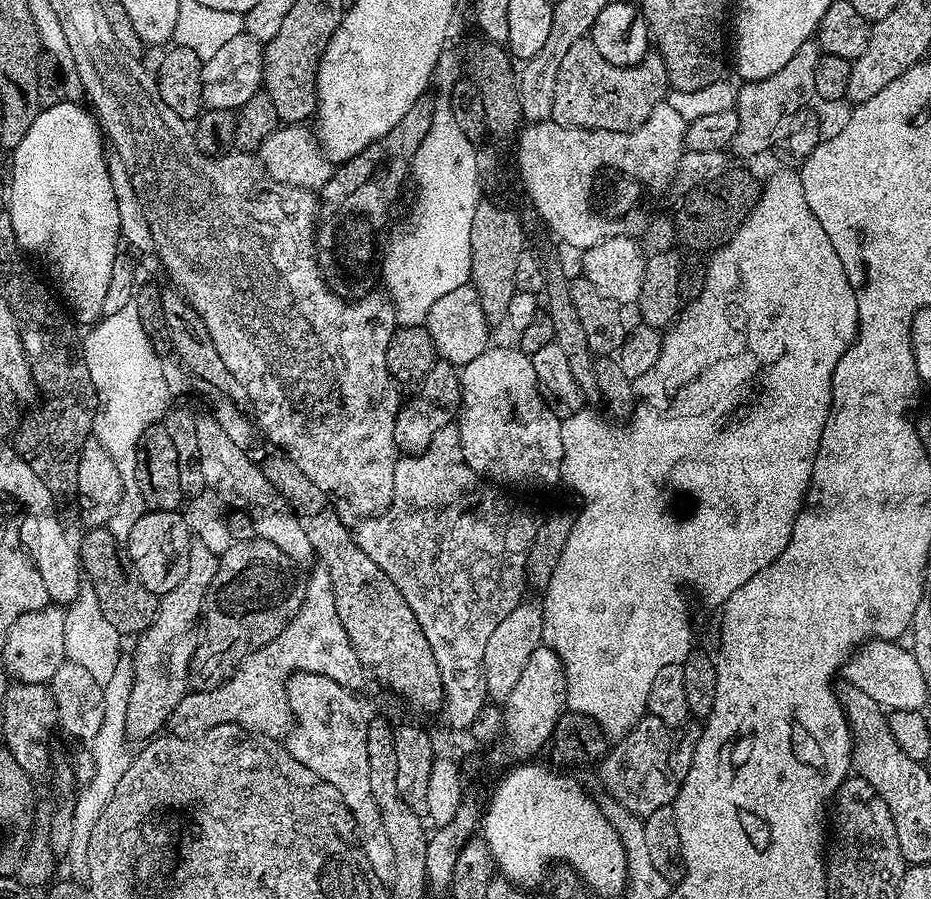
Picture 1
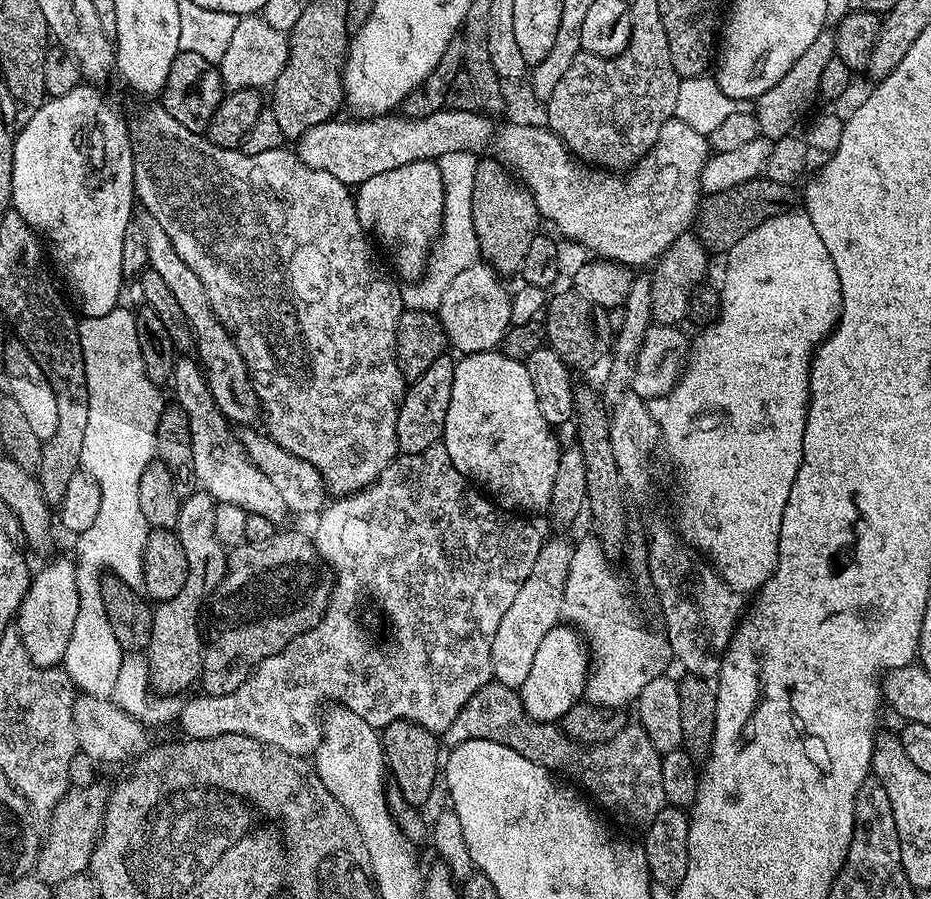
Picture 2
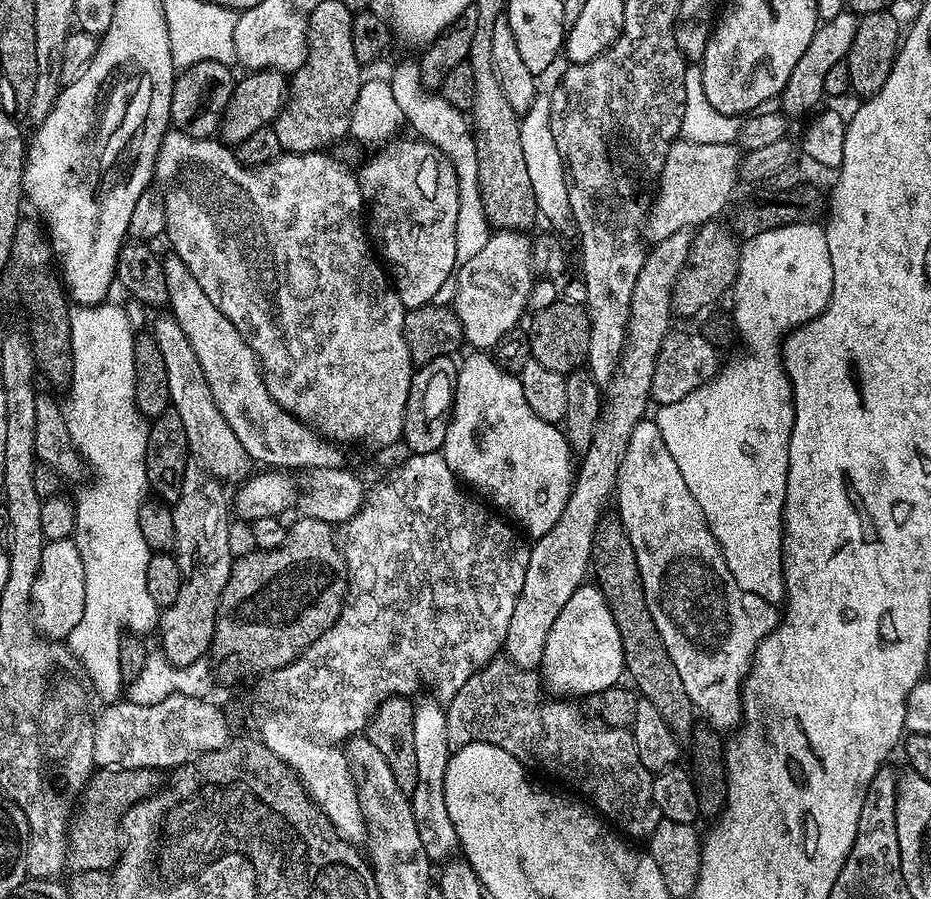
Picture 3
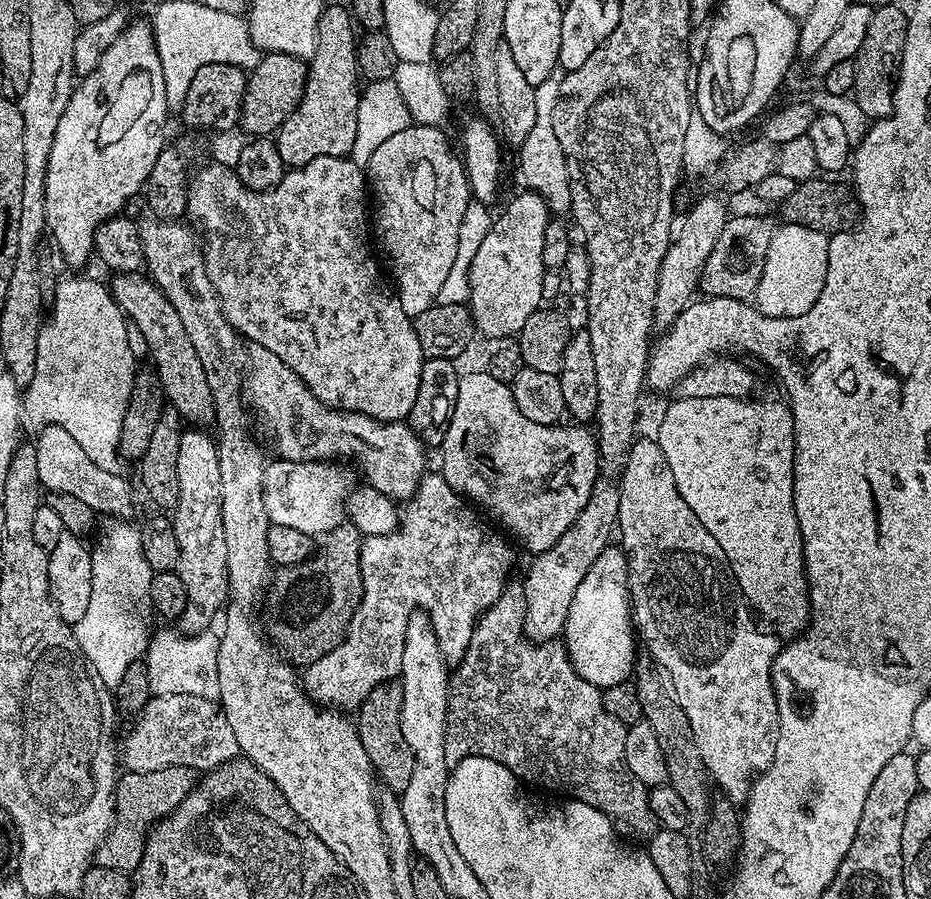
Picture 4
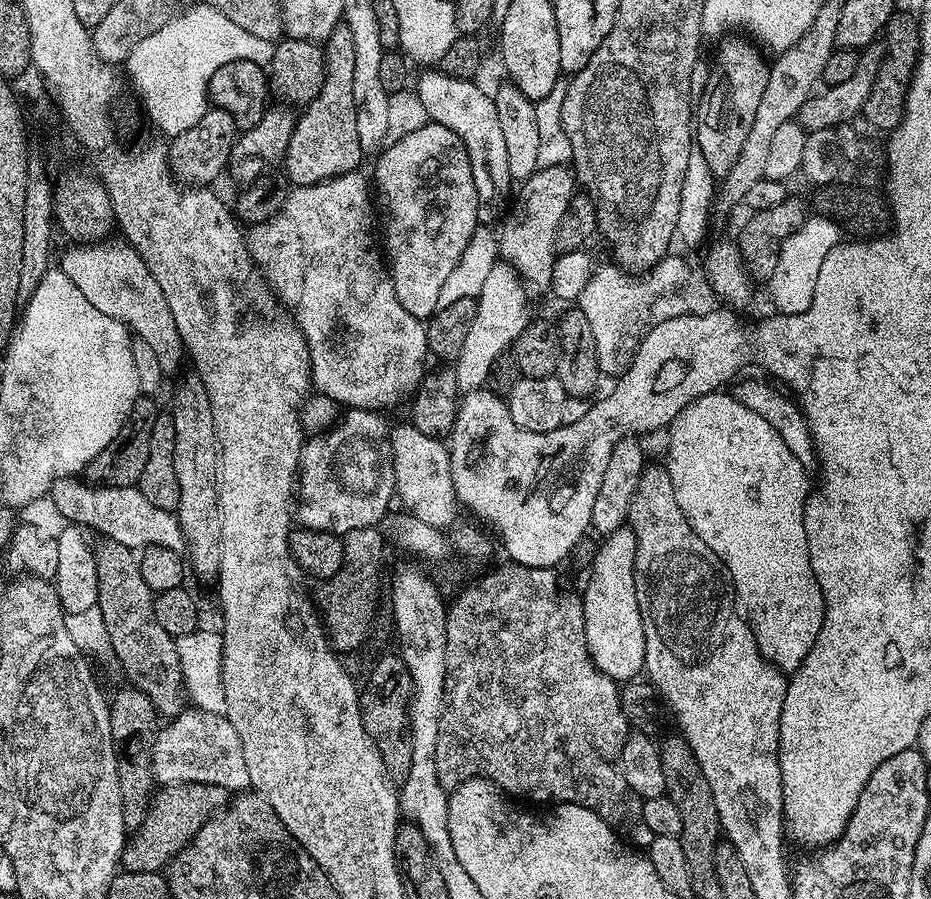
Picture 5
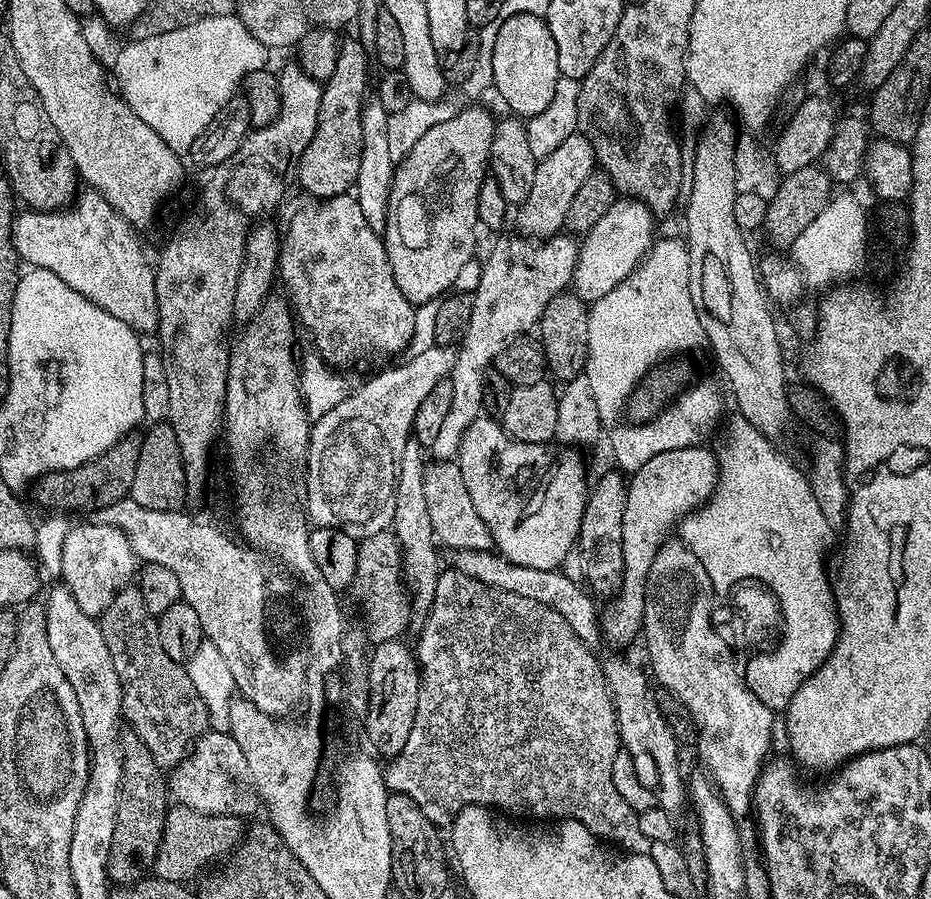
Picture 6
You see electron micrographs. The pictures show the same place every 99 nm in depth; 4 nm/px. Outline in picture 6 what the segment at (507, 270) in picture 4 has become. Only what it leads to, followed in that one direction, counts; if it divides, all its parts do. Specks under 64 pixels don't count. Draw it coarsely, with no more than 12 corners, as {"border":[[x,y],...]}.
{"border":[[567,135],[537,163],[519,231],[551,238],[596,167],[587,136]]}

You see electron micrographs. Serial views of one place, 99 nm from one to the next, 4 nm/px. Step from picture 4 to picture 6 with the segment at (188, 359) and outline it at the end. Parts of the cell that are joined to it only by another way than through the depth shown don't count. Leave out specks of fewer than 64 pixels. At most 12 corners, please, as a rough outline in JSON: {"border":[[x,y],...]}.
{"border":[[104,195],[12,221],[21,261],[137,334],[156,273]]}

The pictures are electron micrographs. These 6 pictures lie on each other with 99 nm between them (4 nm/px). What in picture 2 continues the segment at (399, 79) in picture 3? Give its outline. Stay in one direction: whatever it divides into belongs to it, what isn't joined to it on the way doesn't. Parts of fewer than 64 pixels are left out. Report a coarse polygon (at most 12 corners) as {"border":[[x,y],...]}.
{"border":[[477,157],[439,158],[440,235],[405,309],[436,312],[446,286],[477,263],[472,213]]}

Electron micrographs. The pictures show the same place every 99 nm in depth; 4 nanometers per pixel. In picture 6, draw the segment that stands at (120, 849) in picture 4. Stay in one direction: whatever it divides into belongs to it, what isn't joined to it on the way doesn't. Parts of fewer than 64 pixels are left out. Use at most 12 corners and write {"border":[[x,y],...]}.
{"border":[[169,807],[155,879],[188,882],[235,853],[239,816]]}

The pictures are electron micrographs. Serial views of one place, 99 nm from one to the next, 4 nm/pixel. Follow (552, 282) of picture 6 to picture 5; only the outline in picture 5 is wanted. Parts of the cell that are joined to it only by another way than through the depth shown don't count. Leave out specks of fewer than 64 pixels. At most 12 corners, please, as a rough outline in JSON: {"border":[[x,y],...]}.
{"border":[[497,262],[476,297],[454,361],[461,393],[481,391],[492,363],[526,330],[525,281]]}

